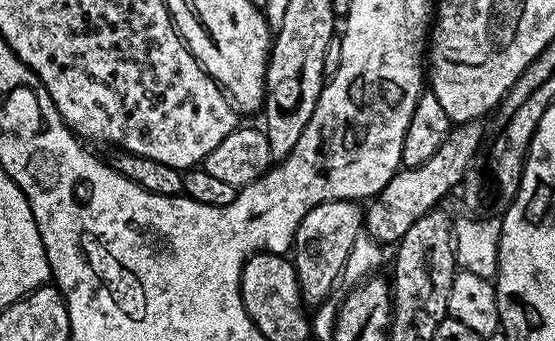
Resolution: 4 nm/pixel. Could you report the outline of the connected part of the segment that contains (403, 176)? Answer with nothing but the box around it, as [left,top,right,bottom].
[366,120,486,247]

